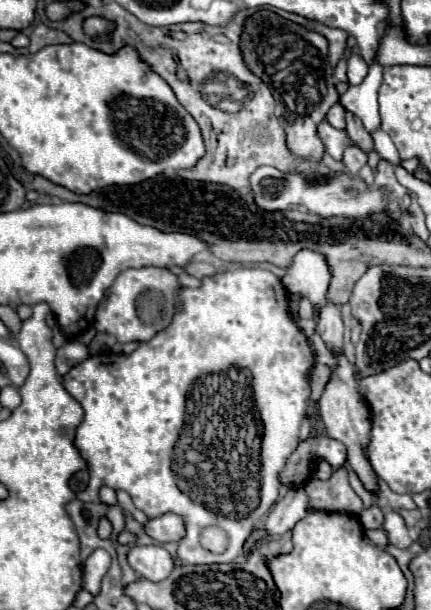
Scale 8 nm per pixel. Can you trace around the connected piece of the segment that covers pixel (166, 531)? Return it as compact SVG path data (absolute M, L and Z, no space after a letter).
M166 513L146 523L146 533L160 543L180 541L184 537L184 519L176 513Z

